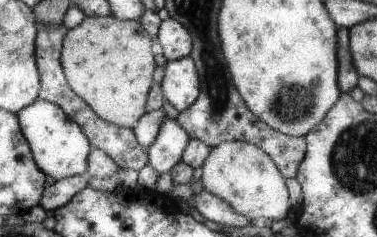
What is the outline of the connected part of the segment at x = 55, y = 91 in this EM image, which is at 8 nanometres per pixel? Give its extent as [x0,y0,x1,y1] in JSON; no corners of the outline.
[36,22,150,171]

